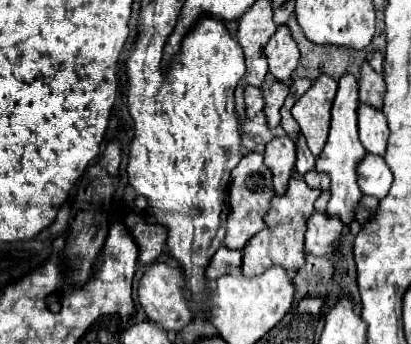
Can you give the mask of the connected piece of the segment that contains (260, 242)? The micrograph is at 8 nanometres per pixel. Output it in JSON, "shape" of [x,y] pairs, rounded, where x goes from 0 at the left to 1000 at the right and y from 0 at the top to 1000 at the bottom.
{"shape":[[[723,500],[713,506],[713,517],[703,517],[693,564],[689,570],[669,564],[655,593],[655,610],[645,622],[645,663],[630,680],[620,680],[591,721],[591,797],[630,802],[659,767],[693,767],[703,791],[723,791],[742,767],[737,733],[742,657],[752,628],[762,622],[762,587],[776,576],[776,564],[781,552],[747,541],[737,512],[727,512]]]}

